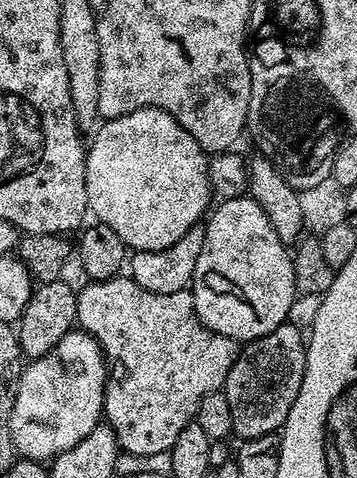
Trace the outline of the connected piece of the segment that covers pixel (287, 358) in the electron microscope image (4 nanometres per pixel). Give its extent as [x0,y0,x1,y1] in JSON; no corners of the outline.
[223,321,307,440]

